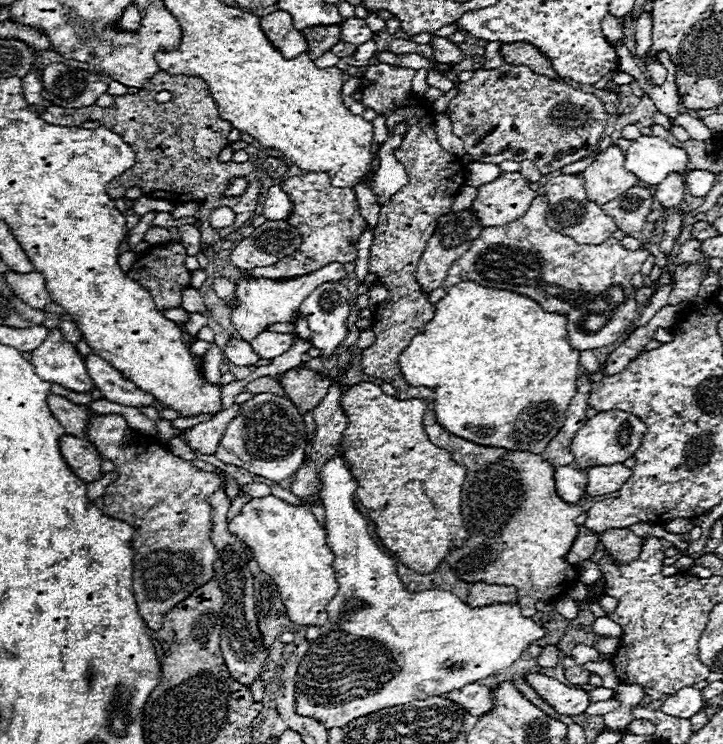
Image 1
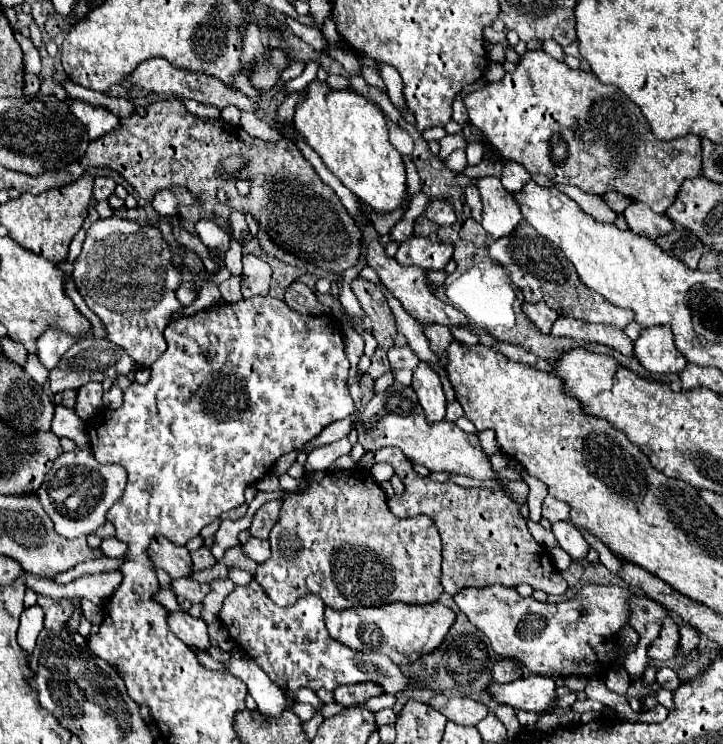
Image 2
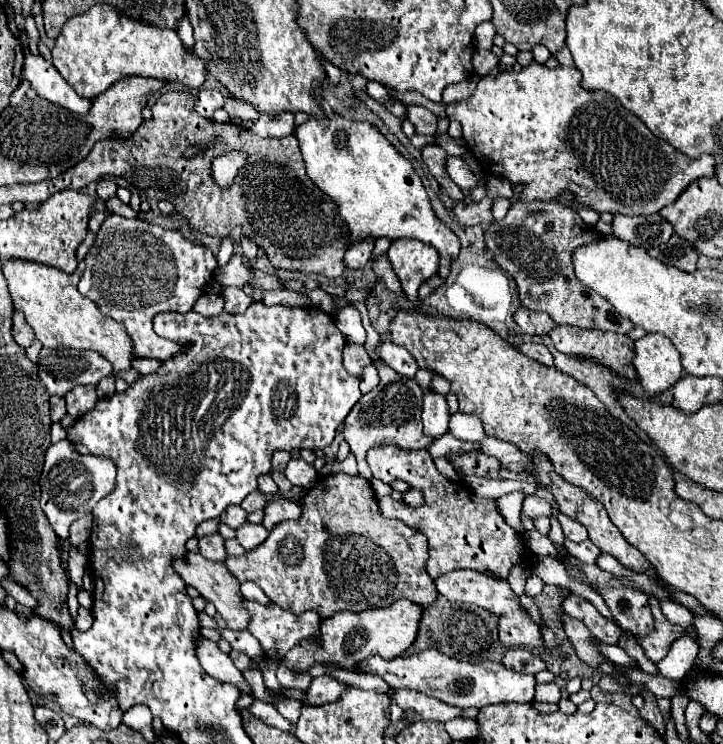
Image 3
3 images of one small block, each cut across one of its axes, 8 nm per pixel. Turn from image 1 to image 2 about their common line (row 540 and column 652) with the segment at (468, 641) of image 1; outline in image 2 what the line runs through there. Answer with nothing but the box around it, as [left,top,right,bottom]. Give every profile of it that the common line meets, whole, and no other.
[634,326,686,374]

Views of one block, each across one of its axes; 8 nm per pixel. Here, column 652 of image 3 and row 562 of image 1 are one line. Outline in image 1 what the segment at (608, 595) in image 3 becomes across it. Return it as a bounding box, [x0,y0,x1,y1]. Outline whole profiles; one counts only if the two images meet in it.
[600,528,640,564]

